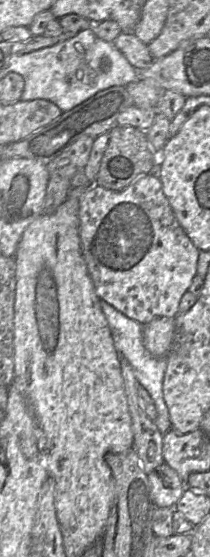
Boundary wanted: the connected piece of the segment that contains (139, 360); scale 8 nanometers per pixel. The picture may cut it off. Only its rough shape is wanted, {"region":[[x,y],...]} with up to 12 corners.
{"region":[[107,302],[100,306],[116,351],[154,401],[153,422],[172,427],[163,398],[166,357],[143,343],[144,325]]}

